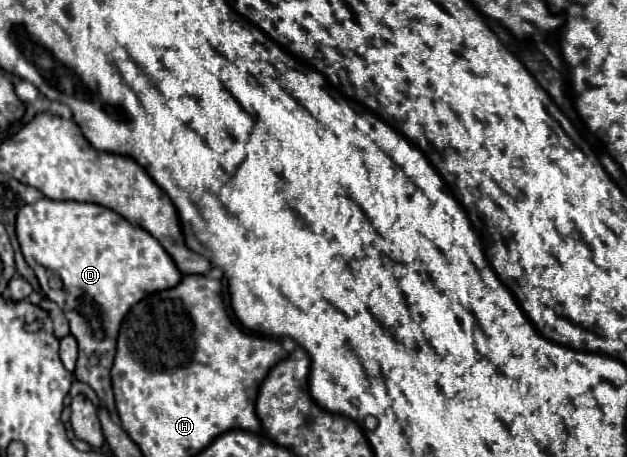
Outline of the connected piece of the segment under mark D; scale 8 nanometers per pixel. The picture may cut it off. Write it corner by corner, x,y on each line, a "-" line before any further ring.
40,199
32,205
24,205
16,217
16,235
26,263
34,269
46,297
56,301
70,323
70,333
78,341
78,363
74,377
88,383
104,407
114,413
114,395
110,383
110,369
116,355
116,339
122,319
128,311
146,295
172,289
184,277
164,247
142,227
134,227
122,215
96,203
78,201
52,201

